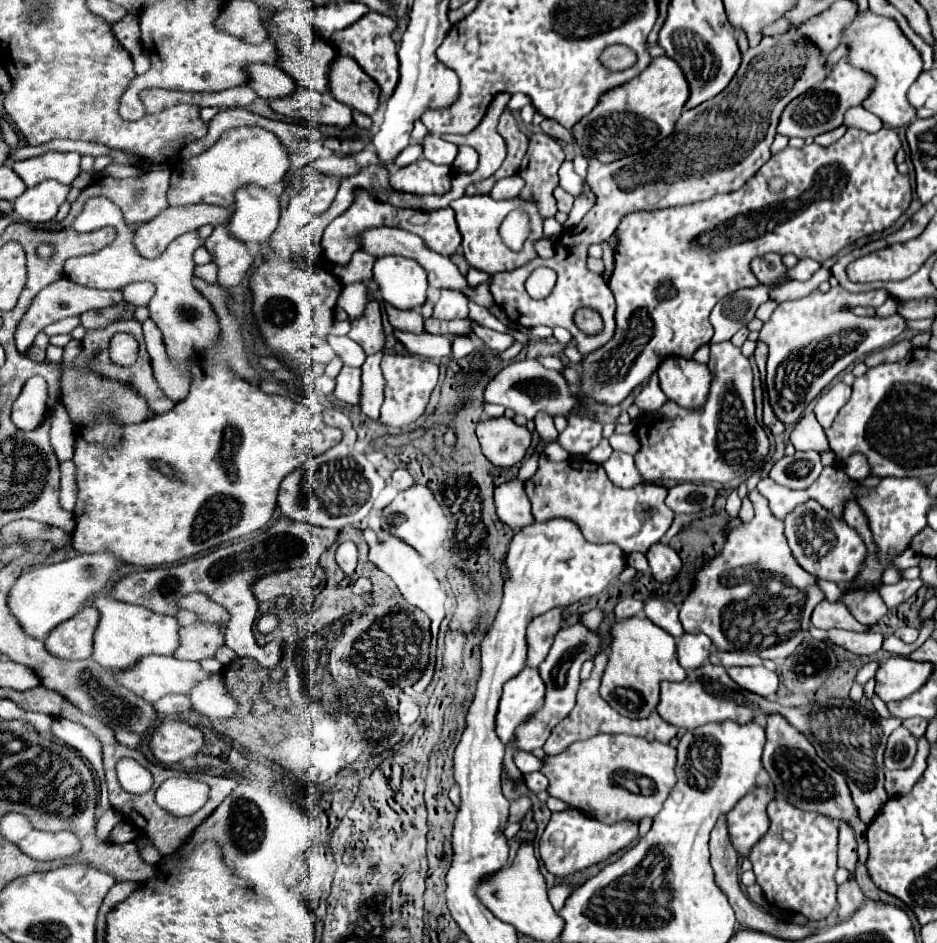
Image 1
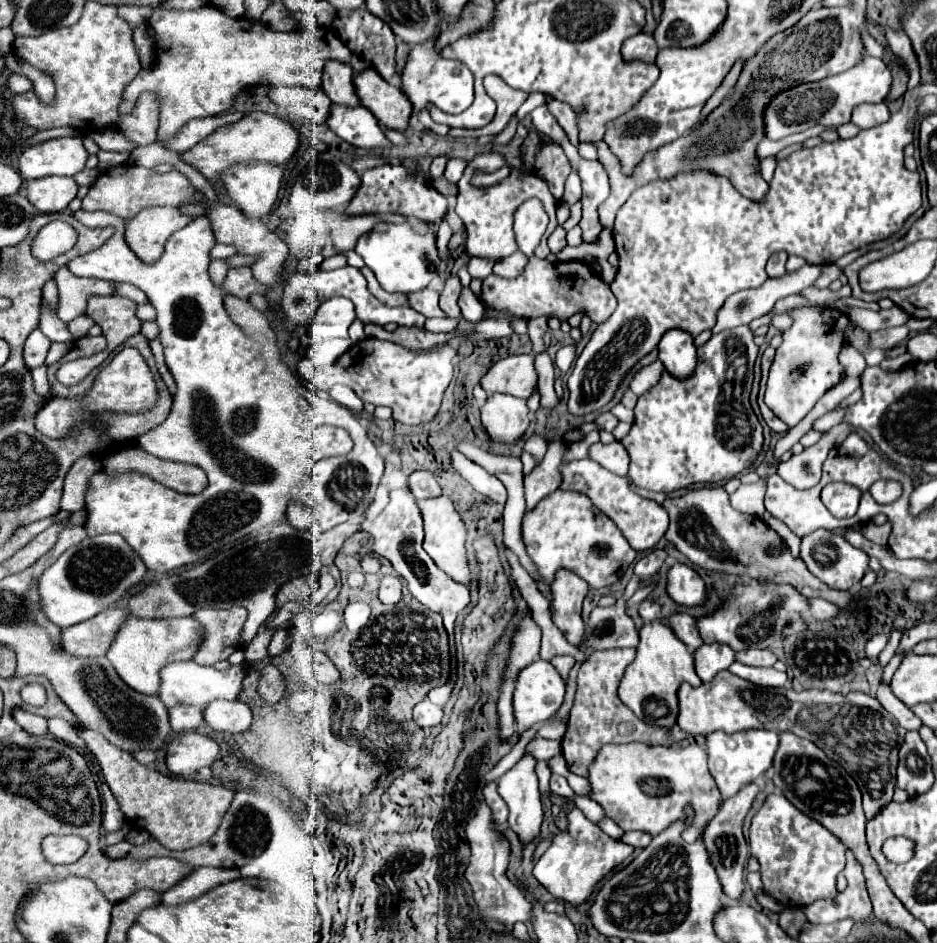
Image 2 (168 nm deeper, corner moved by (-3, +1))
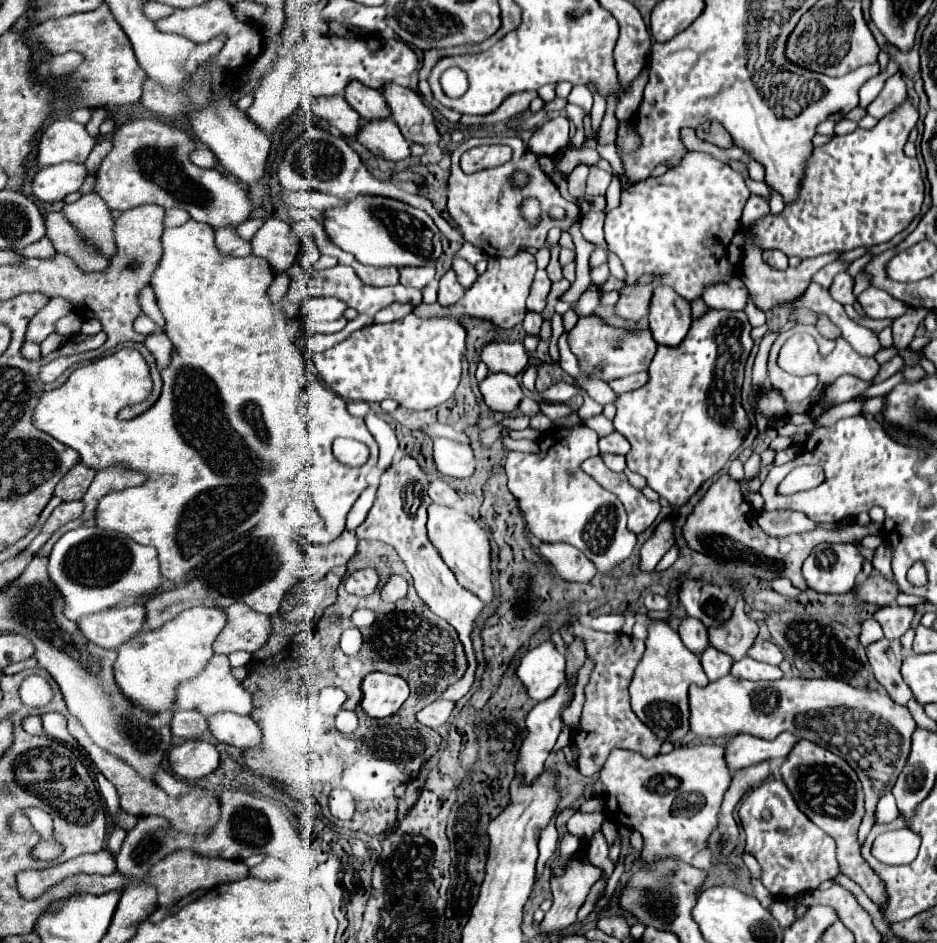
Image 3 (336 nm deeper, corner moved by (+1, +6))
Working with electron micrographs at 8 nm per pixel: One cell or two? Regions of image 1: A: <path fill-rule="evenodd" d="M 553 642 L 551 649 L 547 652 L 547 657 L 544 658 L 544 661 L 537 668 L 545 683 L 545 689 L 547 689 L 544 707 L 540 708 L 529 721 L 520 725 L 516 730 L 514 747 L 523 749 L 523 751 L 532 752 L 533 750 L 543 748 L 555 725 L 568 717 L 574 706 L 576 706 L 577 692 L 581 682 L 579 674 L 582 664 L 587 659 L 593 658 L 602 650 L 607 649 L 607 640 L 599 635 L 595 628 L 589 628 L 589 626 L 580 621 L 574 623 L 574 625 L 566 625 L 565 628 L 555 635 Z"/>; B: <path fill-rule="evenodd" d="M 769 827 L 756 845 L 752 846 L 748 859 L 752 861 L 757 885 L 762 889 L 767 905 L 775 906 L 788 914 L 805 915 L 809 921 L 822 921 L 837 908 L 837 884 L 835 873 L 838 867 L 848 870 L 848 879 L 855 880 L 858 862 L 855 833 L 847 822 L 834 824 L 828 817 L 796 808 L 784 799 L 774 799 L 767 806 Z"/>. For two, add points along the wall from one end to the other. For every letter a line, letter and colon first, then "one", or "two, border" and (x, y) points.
A: one
B: two, border (837, 824), (836, 863), (839, 866)

